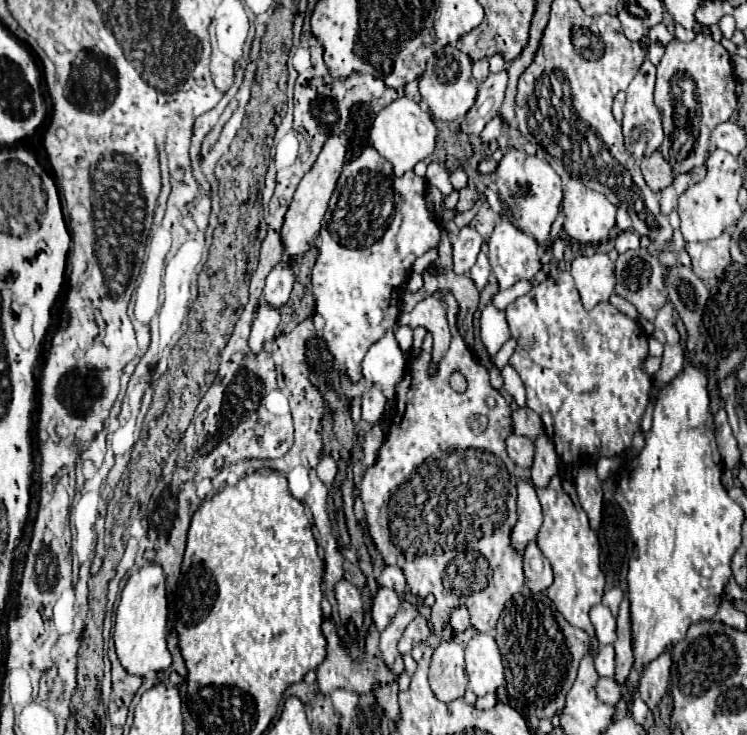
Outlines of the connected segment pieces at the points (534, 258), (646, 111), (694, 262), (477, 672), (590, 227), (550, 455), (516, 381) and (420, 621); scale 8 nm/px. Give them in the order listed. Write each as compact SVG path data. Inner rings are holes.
M485 186L483 194L485 194L487 202L491 204L491 208L493 208L495 212L499 212L499 216L501 216L501 222L495 226L493 236L491 236L489 244L487 244L487 248L489 248L489 260L491 260L493 274L497 276L501 290L505 290L505 288L511 288L515 282L519 282L519 280L523 280L523 278L527 278L527 280L533 278L533 276L541 270L539 246L537 246L537 242L535 242L529 234L517 230L517 228L511 224L511 220L507 218L505 210L503 210L503 204L501 204L499 196L497 196L495 192L491 192L491 186Z
M649 58L643 62L641 70L633 78L633 82L627 88L627 100L623 108L623 138L627 150L633 154L633 158L641 160L649 154L653 154L661 142L663 142L663 126L661 126L661 114L653 104L653 86L655 86L655 66L649 62Z
M723 232L719 238L713 238L711 242L695 242L685 246L691 256L691 268L701 280L721 278L723 270L731 262L729 242L731 234Z
M477 634L465 644L469 690L475 696L495 692L503 682L501 652L491 634Z
M569 180L563 192L563 230L581 244L597 244L615 226L617 208L599 192L579 180Z
M545 434L535 438L535 458L531 466L531 482L539 488L545 488L549 480L559 474L559 456L553 450L553 444Z
M507 364L503 370L501 370L503 378L505 378L505 390L507 394L513 396L513 400L517 402L517 406L525 406L525 388L523 388L523 382L519 378L519 374Z
M423 616L413 618L413 620L409 622L409 626L405 628L403 636L401 636L401 642L399 642L399 652L401 652L401 654L411 652L411 648L413 648L415 644L425 642L425 640L429 638L429 634L431 634L431 630L429 630L427 620L425 620Z

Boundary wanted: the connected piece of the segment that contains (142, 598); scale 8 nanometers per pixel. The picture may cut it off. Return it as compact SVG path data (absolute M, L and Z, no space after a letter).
M147 564L127 578L121 590L119 606L115 612L115 652L121 666L135 676L147 672L163 672L171 666L171 654L167 650L167 598L165 598L165 576L159 564Z

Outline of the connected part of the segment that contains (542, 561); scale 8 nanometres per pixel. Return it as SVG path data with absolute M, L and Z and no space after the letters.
M531 542L523 554L523 574L525 574L525 586L531 592L543 592L553 584L553 572L549 560L541 554L537 542Z

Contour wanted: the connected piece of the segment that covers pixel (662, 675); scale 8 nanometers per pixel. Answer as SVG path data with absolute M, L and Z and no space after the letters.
M671 646L643 670L639 682L639 696L649 706L649 710L655 710L661 698L667 694L669 670L671 670Z

